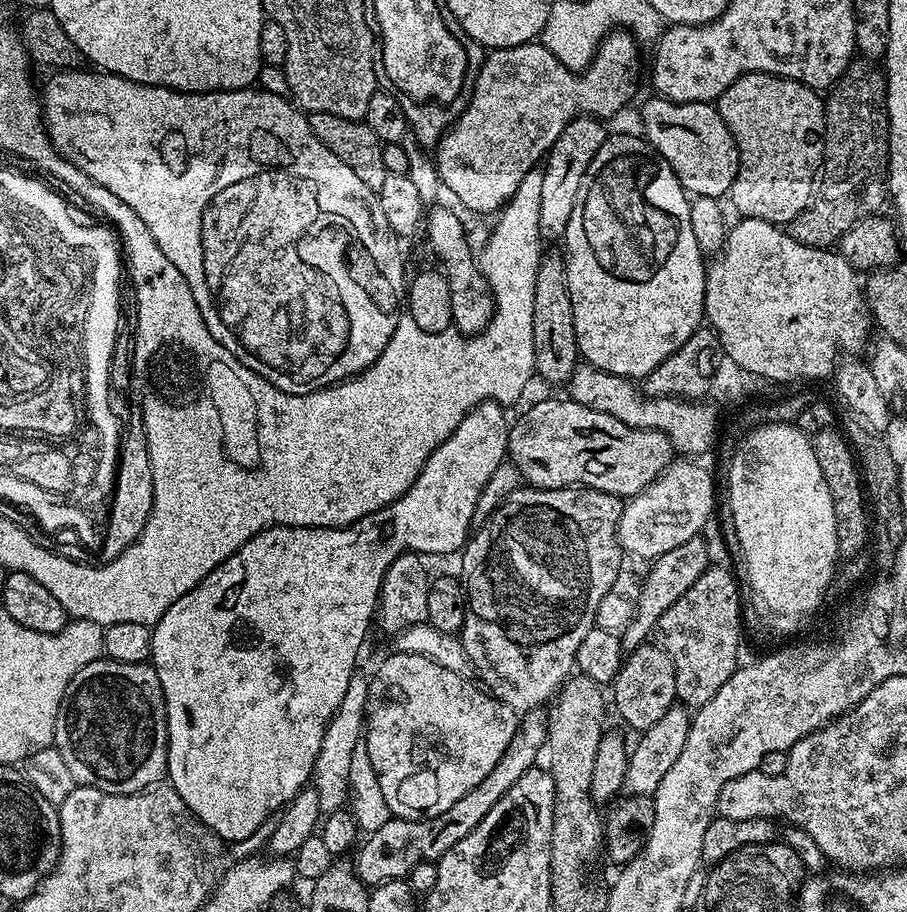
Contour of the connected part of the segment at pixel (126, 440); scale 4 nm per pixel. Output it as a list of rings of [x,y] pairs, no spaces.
[[[134,414],[130,426],[121,439],[120,454],[117,459],[116,485],[109,507],[109,521],[105,524],[104,540],[101,544],[99,561],[108,563],[118,558],[137,540],[148,521],[153,508],[153,470],[150,469],[148,439],[144,423]]]

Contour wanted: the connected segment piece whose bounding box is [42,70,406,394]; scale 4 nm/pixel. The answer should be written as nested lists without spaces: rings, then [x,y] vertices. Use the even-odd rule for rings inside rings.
[[[60,70],[42,88],[42,115],[52,139],[52,145],[78,170],[90,174],[94,182],[106,186],[146,222],[146,230],[154,234],[154,242],[178,266],[182,278],[198,302],[198,310],[214,338],[242,366],[254,370],[269,380],[275,388],[289,394],[306,394],[320,388],[328,388],[341,380],[350,380],[367,370],[379,358],[386,342],[396,329],[398,313],[406,300],[406,276],[404,256],[400,253],[401,237],[390,230],[390,222],[382,215],[382,206],[377,193],[365,186],[362,178],[338,158],[330,154],[322,142],[310,130],[308,116],[295,103],[283,100],[272,92],[241,90],[238,92],[175,92],[172,88],[156,88],[152,84],[139,84],[103,70]]]

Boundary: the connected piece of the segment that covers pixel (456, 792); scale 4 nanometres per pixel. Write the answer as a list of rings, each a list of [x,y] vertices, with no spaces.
[[[396,652],[391,655],[381,662],[376,677],[373,675],[368,681],[368,711],[366,713],[366,731],[363,736],[370,754],[370,765],[374,768],[382,796],[393,817],[402,820],[434,818],[438,814],[450,810],[450,806],[454,806],[454,802],[458,802],[458,798],[462,798],[462,794],[470,794],[470,790],[474,790],[474,786],[478,786],[478,782],[482,782],[482,778],[486,778],[490,774],[490,770],[494,770],[494,766],[498,766],[502,754],[506,754],[506,750],[514,738],[518,727],[518,716],[510,706],[503,704],[483,687],[475,688],[468,676],[454,674],[454,670],[446,670],[446,666],[438,666],[438,662],[430,662],[430,658],[422,658],[418,654]]]

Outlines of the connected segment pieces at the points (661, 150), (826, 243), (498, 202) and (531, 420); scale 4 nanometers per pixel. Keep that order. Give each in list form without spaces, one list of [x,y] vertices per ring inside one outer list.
[[[653,95],[641,110],[643,139],[674,170],[685,192],[692,196],[724,198],[732,191],[740,159],[734,138],[711,103],[674,102]]]
[[[853,59],[824,100],[824,163],[811,204],[790,225],[790,235],[811,248],[831,249],[862,218],[879,213],[886,204],[888,175],[888,82],[873,61]]]
[[[613,30],[608,33],[600,42],[595,56],[589,62],[588,67],[583,72],[572,72],[566,66],[562,66],[562,62],[558,62],[558,58],[554,58],[554,54],[542,42],[533,42],[530,44],[519,44],[518,46],[510,46],[509,48],[494,48],[485,55],[482,63],[475,69],[476,85],[472,88],[472,97],[468,100],[468,109],[461,114],[456,120],[456,125],[452,129],[445,131],[441,135],[439,143],[434,148],[434,165],[437,174],[440,176],[440,183],[445,189],[448,188],[469,208],[472,212],[492,212],[499,213],[500,209],[508,203],[508,200],[514,194],[514,190],[518,190],[518,186],[522,182],[522,178],[526,178],[526,174],[530,174],[534,169],[547,157],[548,151],[554,146],[554,142],[558,138],[558,134],[562,134],[562,130],[575,116],[585,115],[597,118],[605,118],[604,116],[612,116],[615,112],[620,112],[628,104],[628,99],[636,92],[636,75],[640,72],[640,62],[636,58],[636,47],[638,41],[631,31]]]
[[[570,398],[540,400],[517,418],[508,430],[507,459],[520,472],[520,479],[533,488],[571,488],[583,486],[609,492],[621,498],[638,495],[664,473],[674,460],[674,449],[666,434],[649,428],[631,428],[610,414],[582,406]]]

